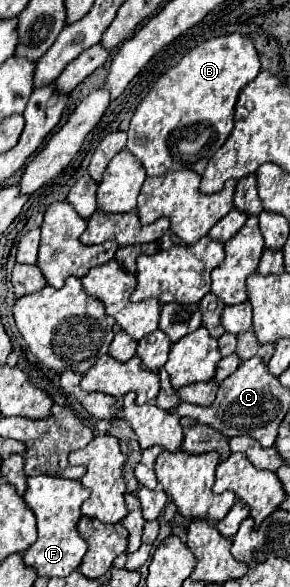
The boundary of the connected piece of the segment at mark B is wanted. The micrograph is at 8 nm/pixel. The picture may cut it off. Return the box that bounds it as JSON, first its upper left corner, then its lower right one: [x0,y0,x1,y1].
[127,33,259,177]

